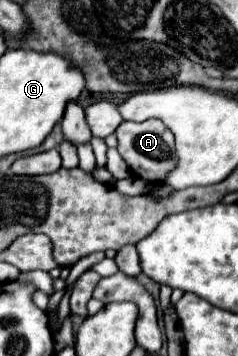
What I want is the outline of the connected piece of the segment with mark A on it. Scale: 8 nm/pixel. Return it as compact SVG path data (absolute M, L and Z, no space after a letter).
M158 118L146 122L122 122L116 128L116 136L118 136L118 152L122 154L134 176L158 184L176 166L174 134Z

